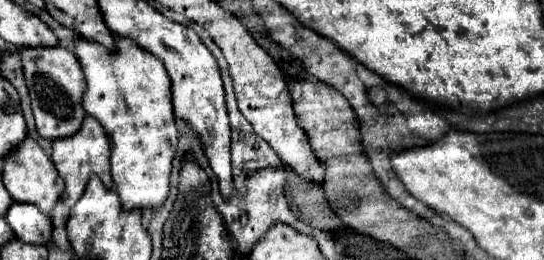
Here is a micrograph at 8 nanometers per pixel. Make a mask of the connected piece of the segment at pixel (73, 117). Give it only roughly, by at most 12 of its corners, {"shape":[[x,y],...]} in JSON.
{"shape":[[61,47],[21,49],[39,135],[75,135],[85,75]]}

